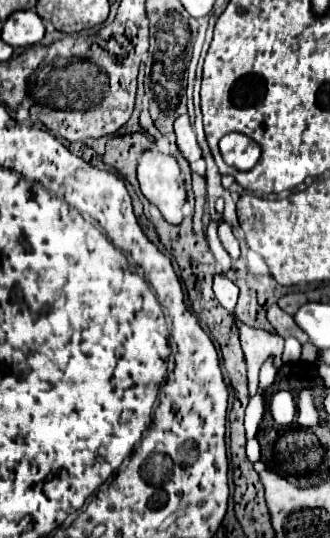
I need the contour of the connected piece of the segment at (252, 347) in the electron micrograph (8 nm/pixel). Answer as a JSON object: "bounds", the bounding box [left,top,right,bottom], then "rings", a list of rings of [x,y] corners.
{"bounds":[236,319,284,397],"rings":[[[236,319],[236,327],[240,331],[240,343],[242,343],[244,359],[248,365],[248,391],[250,391],[250,397],[254,397],[258,391],[258,371],[260,371],[262,363],[270,355],[274,355],[276,365],[278,367],[282,365],[280,355],[282,355],[284,339],[278,333],[250,327],[250,325],[242,323],[240,319]]]}

